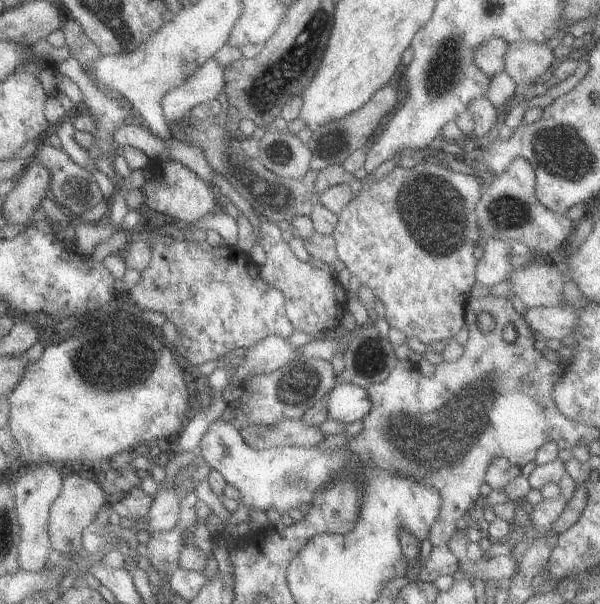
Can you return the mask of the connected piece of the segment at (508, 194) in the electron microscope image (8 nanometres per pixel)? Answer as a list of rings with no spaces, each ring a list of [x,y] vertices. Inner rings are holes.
[[[515,158],[508,163],[507,170],[503,174],[490,174],[483,178],[481,198],[474,210],[482,231],[482,241],[491,238],[509,240],[524,244],[540,254],[559,251],[559,244],[573,230],[573,222],[567,216],[545,208],[537,200],[534,186],[535,170],[524,158]]]

